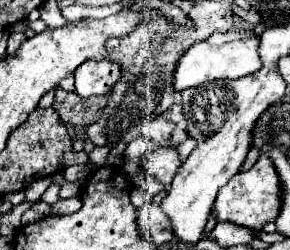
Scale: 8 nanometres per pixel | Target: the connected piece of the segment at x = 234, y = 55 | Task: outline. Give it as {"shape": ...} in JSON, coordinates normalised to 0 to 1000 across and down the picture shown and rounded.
{"shape":[[[883,144],[848,152],[848,160],[807,160],[779,168],[766,184],[724,184],[710,168],[669,176],[614,248],[607,264],[607,312],[600,312],[600,360],[607,392],[621,384],[628,360],[690,344],[697,328],[731,328],[731,320],[772,320],[772,312],[834,312],[890,288],[903,272],[897,224],[890,224],[890,184],[897,160]]]}

